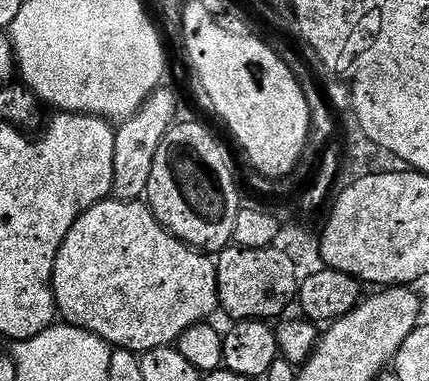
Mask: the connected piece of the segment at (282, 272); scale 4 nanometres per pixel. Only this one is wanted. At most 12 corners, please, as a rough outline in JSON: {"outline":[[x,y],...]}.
{"outline":[[274,244],[219,251],[222,313],[282,319],[299,293],[292,255]]}

